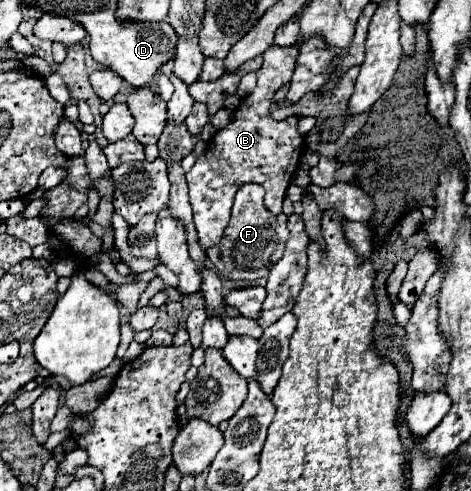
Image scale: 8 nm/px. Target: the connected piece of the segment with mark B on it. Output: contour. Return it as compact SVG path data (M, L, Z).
M298 44L270 46L262 54L264 64L256 72L258 84L254 92L244 98L240 108L236 108L236 118L226 128L214 134L214 138L208 142L204 156L200 156L192 166L192 170L186 174L190 204L194 210L194 224L203 250L207 250L221 240L230 220L230 206L234 202L234 194L246 182L256 182L264 186L266 208L272 214L282 212L282 200L286 196L288 184L292 182L300 166L306 140L298 132L300 116L288 116L278 122L270 116L268 108L276 94L276 86L284 86L290 82L296 56L298 56Z

